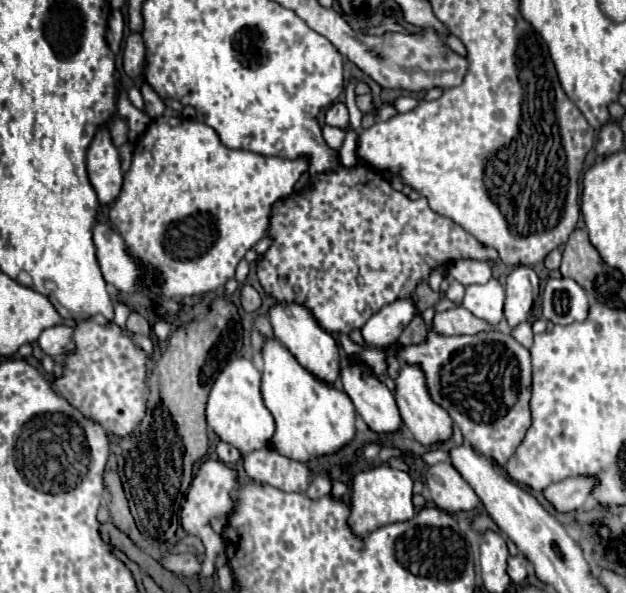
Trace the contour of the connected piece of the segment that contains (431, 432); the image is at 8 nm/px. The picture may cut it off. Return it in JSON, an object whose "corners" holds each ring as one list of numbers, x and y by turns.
{"corners":[[402,364,400,376,396,380,396,404,400,408,404,424,420,444,434,446,438,442,446,442,452,436,452,418,442,406,436,406,436,402,432,402,428,388,424,386,424,374,418,366]]}

